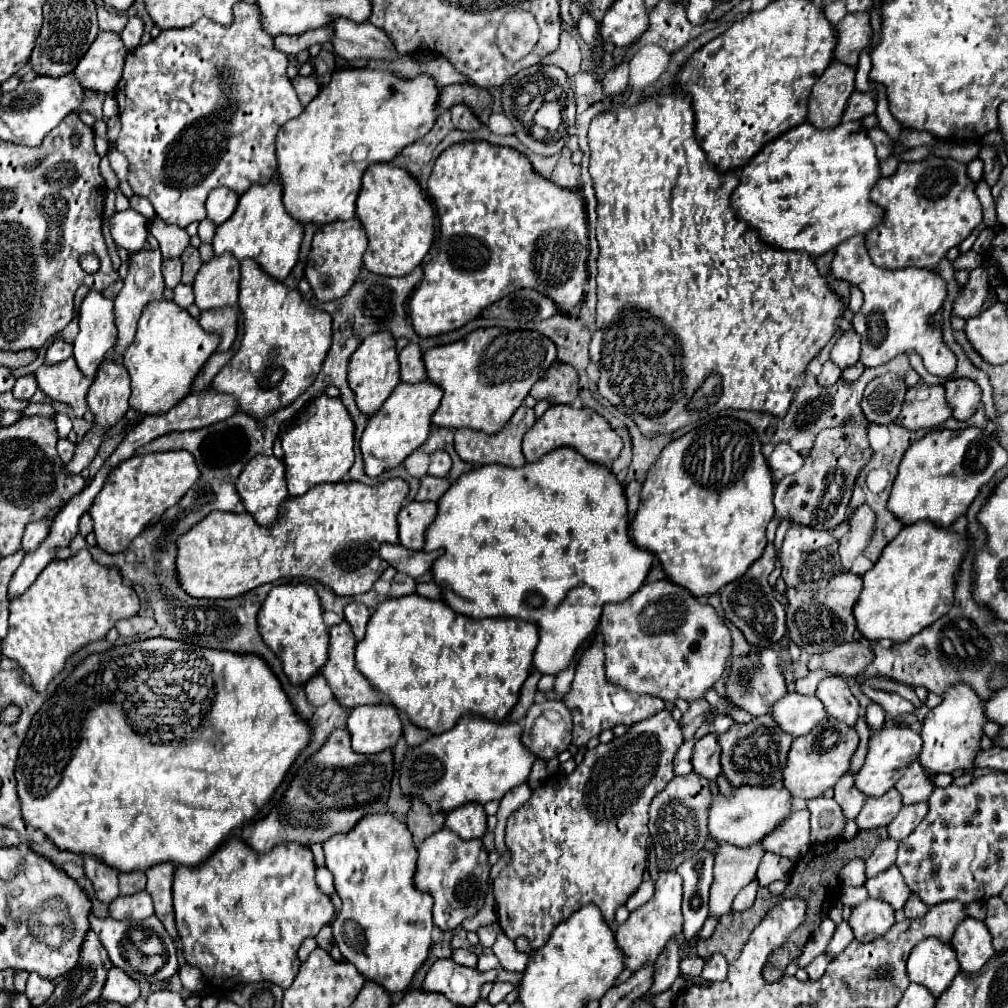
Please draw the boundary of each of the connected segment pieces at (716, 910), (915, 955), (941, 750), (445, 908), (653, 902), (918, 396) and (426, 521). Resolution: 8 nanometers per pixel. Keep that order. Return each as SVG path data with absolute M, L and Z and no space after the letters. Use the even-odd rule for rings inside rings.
M720 845L714 863L714 883L710 889L708 911L710 917L722 919L732 911L738 891L756 877L758 863L764 855L762 845L750 849L734 849L732 845Z
M928 937L912 949L906 969L910 981L928 987L932 993L936 993L936 997L940 997L940 993L960 971L960 965L950 943Z
M966 683L950 685L944 695L942 703L930 709L928 717L922 723L922 753L918 761L930 775L938 773L954 773L956 769L974 769L976 755L980 753L980 739L984 737L984 725L990 721L986 715L988 701L980 699L978 693Z
M444 827L418 847L418 869L414 883L420 891L432 893L434 925L438 925L442 931L458 927L466 917L474 917L482 909L488 895L488 877L490 863L482 839L464 841L454 831Z
M660 871L652 899L646 905L634 909L630 913L630 917L622 925L618 925L618 929L616 929L616 941L618 941L618 947L626 953L626 967L628 969L636 971L646 961L654 963L658 953L664 949L666 941L670 937L676 937L682 933L680 901L682 901L682 879L680 879L678 871Z
M918 383L908 389L898 423L906 429L934 429L952 417L952 407L946 401L942 385Z
M410 501L398 513L398 527L400 527L400 543L406 549L424 549L426 531L434 523L438 513L436 503L418 503Z

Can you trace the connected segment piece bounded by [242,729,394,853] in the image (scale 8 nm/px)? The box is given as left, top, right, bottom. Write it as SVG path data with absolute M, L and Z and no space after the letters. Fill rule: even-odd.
M338 729L324 747L296 771L282 801L266 817L246 825L242 837L258 853L268 853L278 845L294 841L306 847L312 843L324 843L336 833L348 833L364 815L384 811L390 797L392 775L392 747L374 755L356 753L350 747L350 733Z

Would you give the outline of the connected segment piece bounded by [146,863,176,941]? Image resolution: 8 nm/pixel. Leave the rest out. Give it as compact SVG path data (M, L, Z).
M172 863L154 865L154 869L146 871L148 885L146 891L154 899L154 909L158 919L164 923L166 931L172 933L172 939L176 941L176 925L174 925L174 911L172 911L172 881L174 881L174 869Z

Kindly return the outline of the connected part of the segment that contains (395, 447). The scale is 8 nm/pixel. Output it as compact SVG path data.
M420 381L420 383L398 383L392 395L384 401L378 413L374 413L368 419L368 425L360 439L360 449L364 457L364 471L370 477L378 477L384 471L390 471L398 467L414 449L418 449L428 433L430 433L430 417L440 405L442 389L434 385L432 381Z

